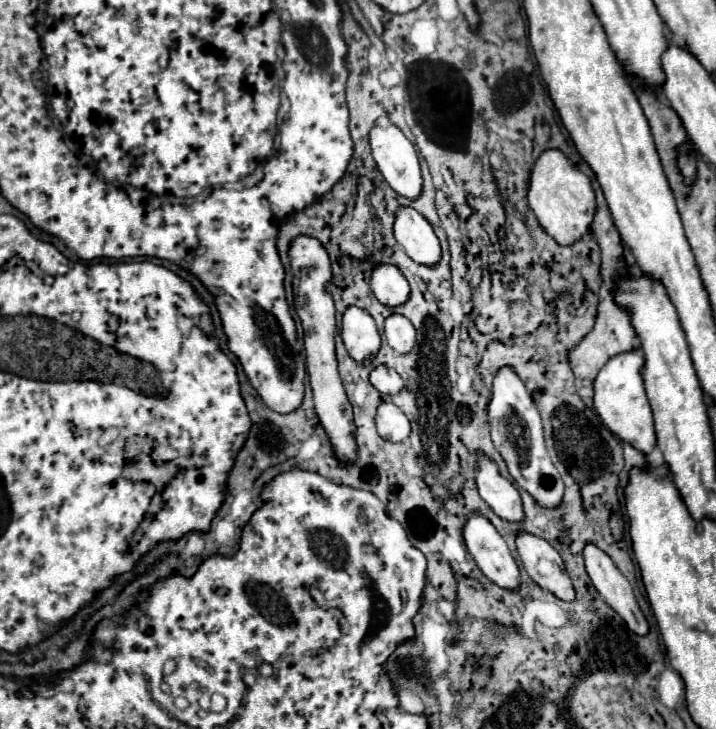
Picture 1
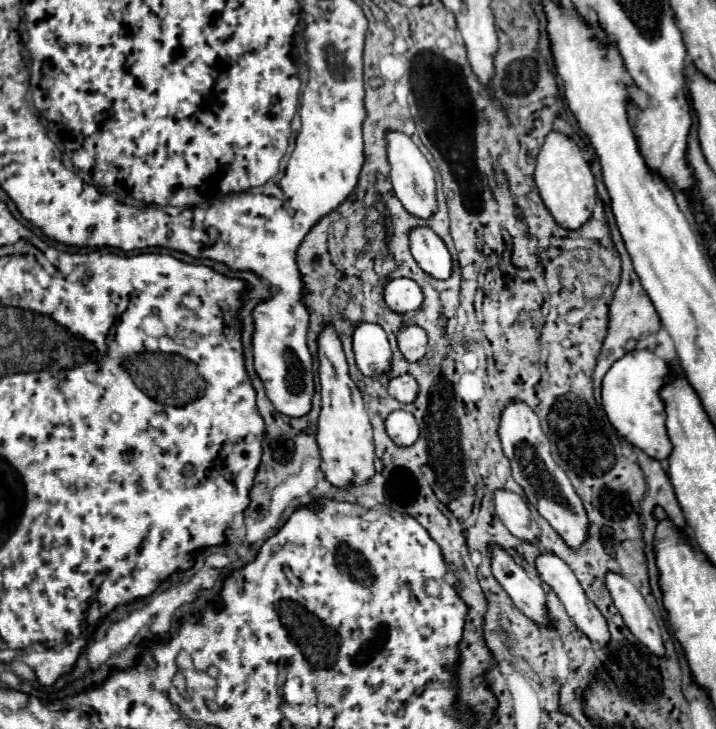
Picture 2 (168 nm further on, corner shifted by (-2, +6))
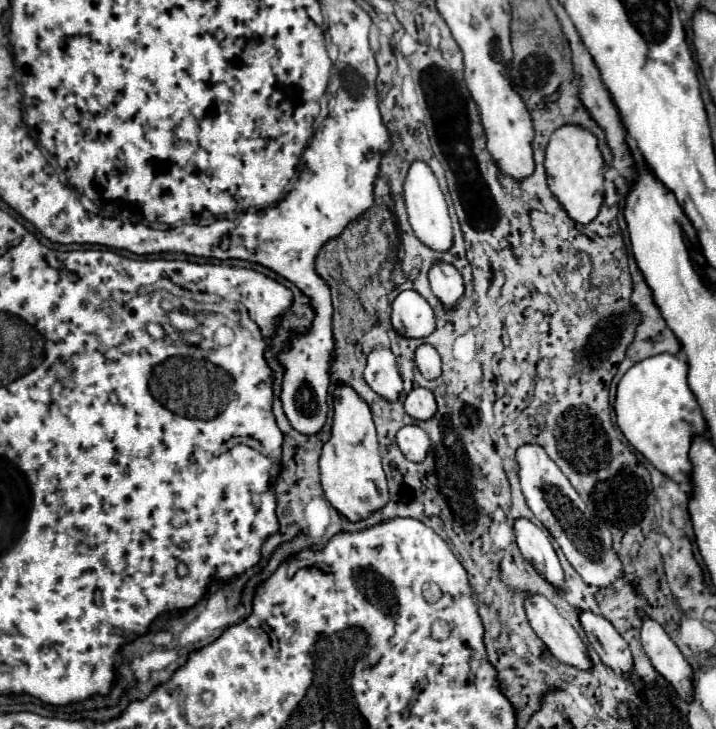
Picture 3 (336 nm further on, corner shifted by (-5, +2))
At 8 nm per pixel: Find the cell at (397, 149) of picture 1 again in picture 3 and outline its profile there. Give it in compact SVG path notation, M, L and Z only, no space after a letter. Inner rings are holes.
M415 160L409 166L409 172L403 184L403 198L405 198L405 208L409 214L409 224L415 236L433 250L441 250L441 252L449 250L453 246L453 228L447 214L447 202L437 184L437 178L433 176L431 168L423 160Z

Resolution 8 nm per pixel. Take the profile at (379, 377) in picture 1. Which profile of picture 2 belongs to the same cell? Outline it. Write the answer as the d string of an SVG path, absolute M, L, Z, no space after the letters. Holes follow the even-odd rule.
M404 374L404 376L392 378L392 380L388 382L388 392L390 392L390 396L394 396L398 402L410 404L410 402L414 402L416 396L418 396L418 382L414 380L414 376Z

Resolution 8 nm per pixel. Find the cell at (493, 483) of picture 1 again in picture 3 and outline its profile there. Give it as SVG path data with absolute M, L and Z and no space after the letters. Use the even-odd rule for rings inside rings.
M517 518L515 524L515 536L517 536L517 546L521 554L525 556L527 562L533 564L533 568L553 586L563 588L563 570L559 566L559 558L553 550L553 544L543 528L533 524L527 518Z

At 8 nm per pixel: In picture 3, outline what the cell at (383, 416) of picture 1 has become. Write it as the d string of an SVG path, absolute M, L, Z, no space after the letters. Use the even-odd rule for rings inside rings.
M409 424L403 426L397 432L397 446L401 448L401 452L405 454L407 460L413 462L421 462L429 450L429 436L425 434L425 430L421 430L417 424Z

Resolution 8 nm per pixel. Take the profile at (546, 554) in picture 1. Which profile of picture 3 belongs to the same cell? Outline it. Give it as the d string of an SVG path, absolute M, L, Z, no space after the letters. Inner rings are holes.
M589 610L579 612L579 622L581 622L583 632L585 632L587 640L591 642L593 650L599 654L601 662L605 666L613 668L617 674L627 676L633 666L633 658L631 658L627 642L613 628L613 624L609 620L605 620L603 616L597 616Z

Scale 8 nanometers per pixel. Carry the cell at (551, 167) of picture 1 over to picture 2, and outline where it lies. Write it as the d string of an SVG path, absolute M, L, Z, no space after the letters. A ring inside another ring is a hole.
M550 132L540 148L538 154L538 164L534 172L534 182L540 190L540 196L546 204L546 208L552 212L554 220L566 228L566 230L576 230L588 218L592 216L592 210L596 206L596 182L594 174L590 170L590 164L584 160L582 150L574 140L570 140L562 132Z

